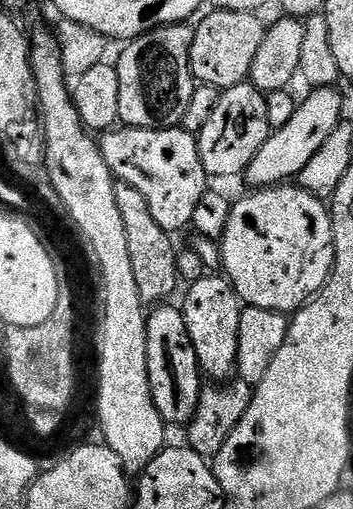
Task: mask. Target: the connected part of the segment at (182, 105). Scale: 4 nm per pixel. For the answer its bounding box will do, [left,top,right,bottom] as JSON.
[117,24,197,130]

